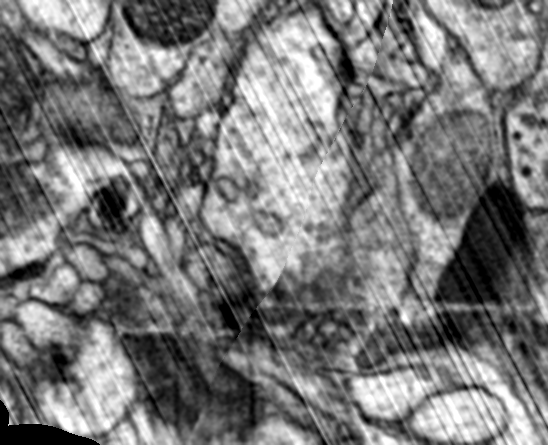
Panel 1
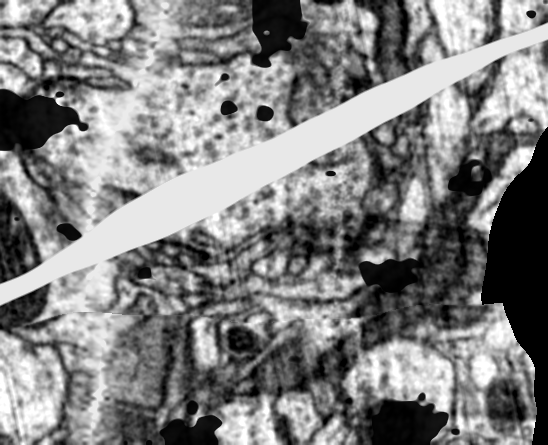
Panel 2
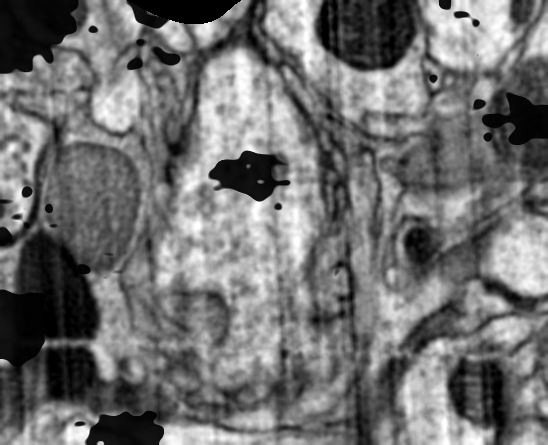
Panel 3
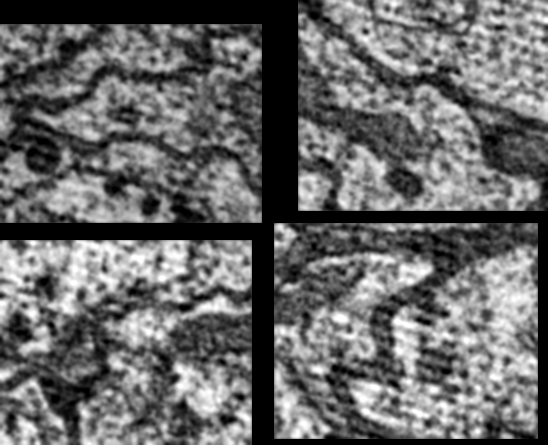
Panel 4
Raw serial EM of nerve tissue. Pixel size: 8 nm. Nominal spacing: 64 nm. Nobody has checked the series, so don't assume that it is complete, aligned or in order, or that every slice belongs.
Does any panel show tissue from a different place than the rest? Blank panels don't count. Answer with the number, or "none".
4

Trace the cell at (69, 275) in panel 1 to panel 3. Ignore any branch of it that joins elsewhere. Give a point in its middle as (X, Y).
(474, 299)

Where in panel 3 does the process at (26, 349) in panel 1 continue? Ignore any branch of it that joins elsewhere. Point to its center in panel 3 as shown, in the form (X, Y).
(522, 364)

